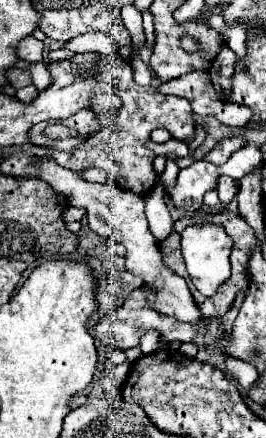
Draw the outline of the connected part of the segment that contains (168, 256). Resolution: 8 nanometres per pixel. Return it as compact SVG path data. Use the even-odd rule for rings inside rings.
M168 240L166 248L162 248L162 256L164 256L166 264L168 264L176 274L180 274L182 278L188 276L188 272L186 272L186 268L184 268L184 258L182 258L182 252L180 252L178 244L170 244L170 240Z

